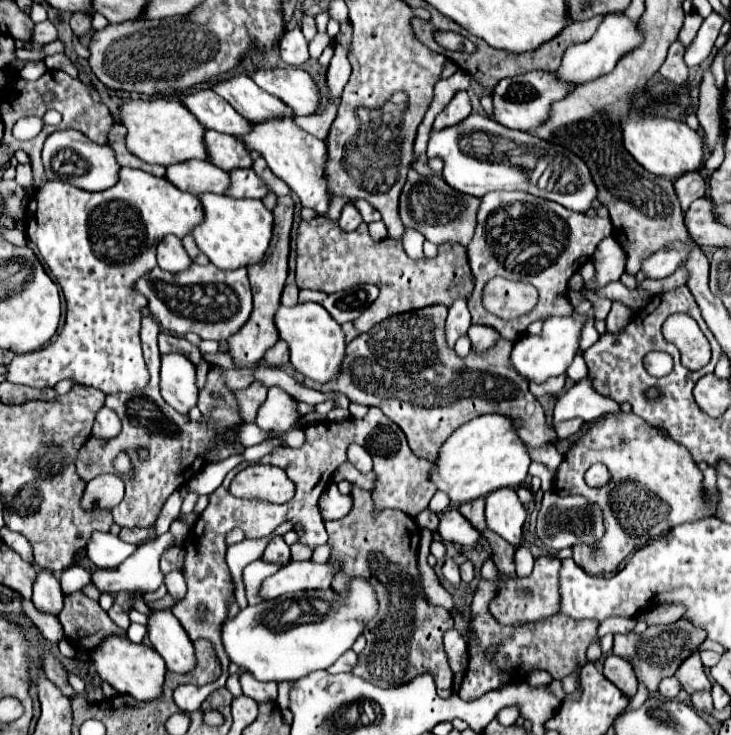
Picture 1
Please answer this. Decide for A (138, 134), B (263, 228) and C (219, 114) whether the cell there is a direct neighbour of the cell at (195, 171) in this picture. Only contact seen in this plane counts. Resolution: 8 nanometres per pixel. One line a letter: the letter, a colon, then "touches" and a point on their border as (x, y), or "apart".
A: touches (187, 160)
B: touches (210, 192)
C: apart

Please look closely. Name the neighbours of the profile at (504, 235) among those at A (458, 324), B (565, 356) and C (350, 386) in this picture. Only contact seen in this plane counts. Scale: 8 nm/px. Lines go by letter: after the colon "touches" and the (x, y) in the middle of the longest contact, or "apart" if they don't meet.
A: touches (469, 311)
B: touches (559, 316)
C: touches (507, 339)

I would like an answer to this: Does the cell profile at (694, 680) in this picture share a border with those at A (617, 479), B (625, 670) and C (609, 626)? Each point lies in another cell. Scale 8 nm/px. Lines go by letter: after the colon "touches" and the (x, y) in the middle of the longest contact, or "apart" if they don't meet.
A: apart
B: apart
C: apart

